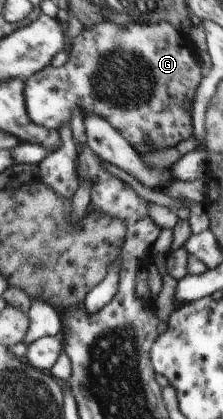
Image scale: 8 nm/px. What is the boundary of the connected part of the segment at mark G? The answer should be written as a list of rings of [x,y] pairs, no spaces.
[[[103,20],[96,26],[85,26],[70,46],[68,60],[61,67],[48,65],[25,80],[26,106],[37,125],[61,132],[72,120],[72,112],[79,108],[83,116],[92,114],[106,119],[134,150],[144,155],[175,147],[193,134],[191,102],[203,77],[202,68],[195,59],[191,39],[168,21],[126,26]]]

